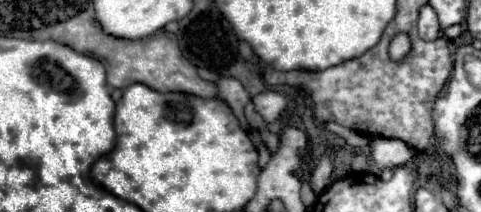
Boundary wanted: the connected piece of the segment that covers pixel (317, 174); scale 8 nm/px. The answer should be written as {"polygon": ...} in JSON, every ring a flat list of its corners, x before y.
{"polygon":[[324,155,320,159,320,167,316,167,316,171,312,171,312,189,316,195,320,195,328,185,330,185,330,175,332,175,332,159,328,155]]}

